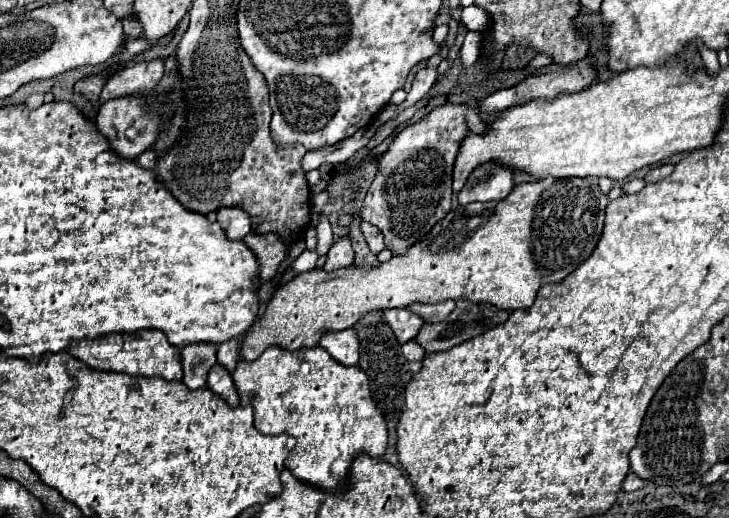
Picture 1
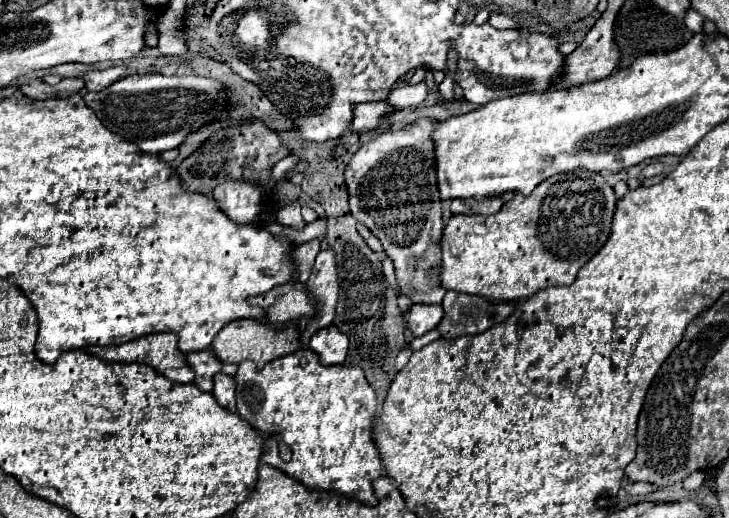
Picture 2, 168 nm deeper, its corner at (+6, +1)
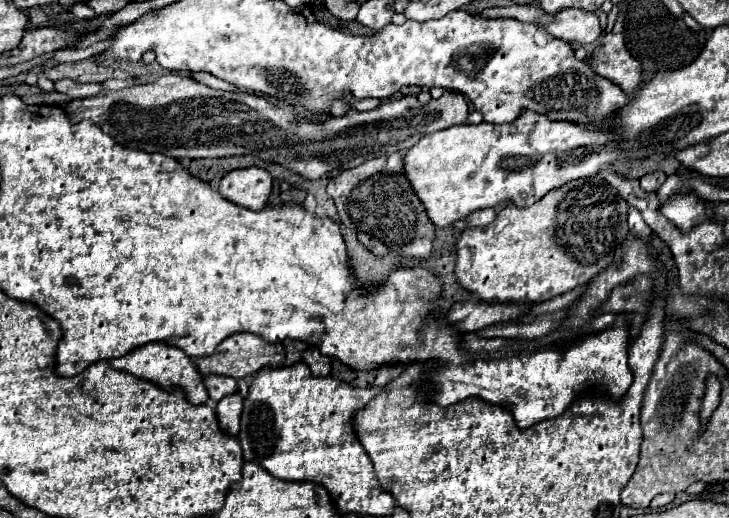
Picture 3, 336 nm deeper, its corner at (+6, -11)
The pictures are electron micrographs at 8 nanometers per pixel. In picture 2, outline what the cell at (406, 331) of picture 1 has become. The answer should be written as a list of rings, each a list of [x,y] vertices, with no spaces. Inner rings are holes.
[[[414,304],[406,314],[406,326],[414,336],[422,336],[434,330],[444,318],[442,304]]]

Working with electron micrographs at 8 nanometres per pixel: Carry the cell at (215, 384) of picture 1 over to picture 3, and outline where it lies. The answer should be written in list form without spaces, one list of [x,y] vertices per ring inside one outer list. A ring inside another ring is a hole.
[[[234,392],[226,398],[222,398],[216,404],[216,416],[220,422],[220,428],[232,436],[238,434],[238,426],[240,426],[240,414],[242,414],[242,396],[240,392]]]

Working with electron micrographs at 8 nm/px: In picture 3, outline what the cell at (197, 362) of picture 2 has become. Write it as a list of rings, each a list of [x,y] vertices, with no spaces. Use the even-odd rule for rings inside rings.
[[[206,376],[204,386],[206,386],[212,402],[220,402],[224,396],[234,394],[238,390],[236,380],[232,380],[230,376]]]

